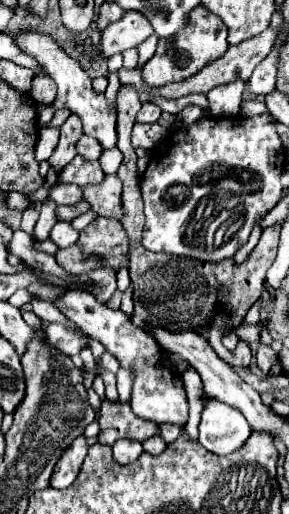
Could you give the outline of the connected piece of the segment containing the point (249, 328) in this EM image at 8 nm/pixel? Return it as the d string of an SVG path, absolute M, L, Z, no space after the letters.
M266 320L261 321L258 325L247 325L245 323L242 323L233 331L238 335L240 340L250 344L260 339L259 332L262 328L265 327L265 324Z

